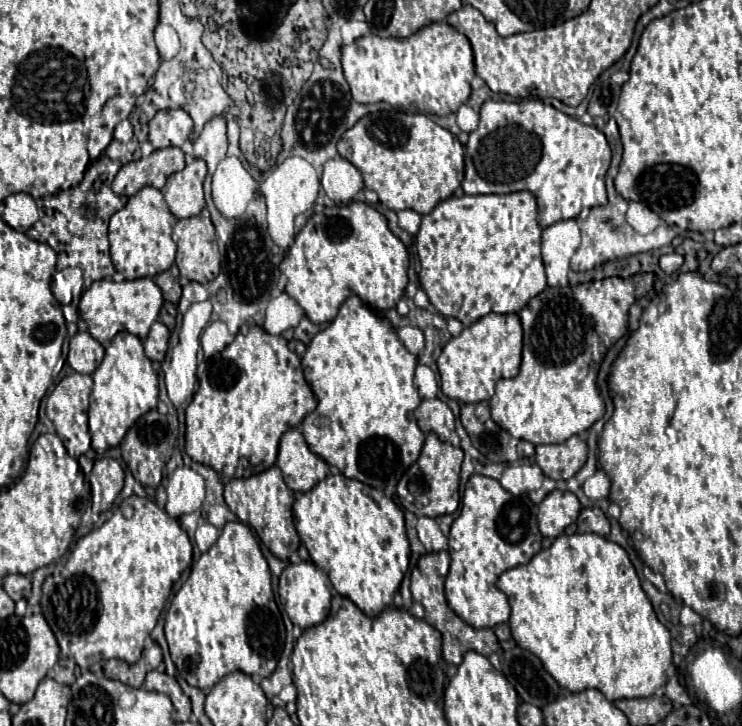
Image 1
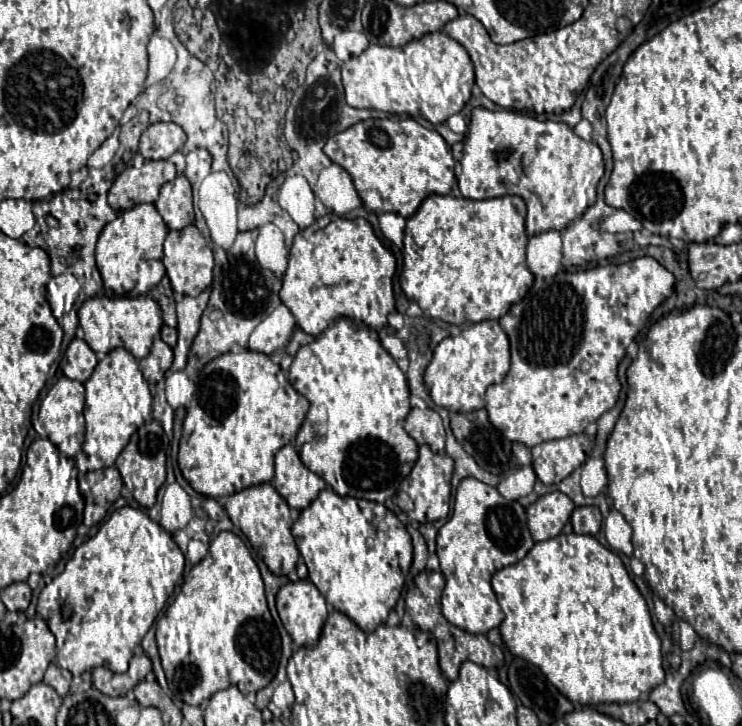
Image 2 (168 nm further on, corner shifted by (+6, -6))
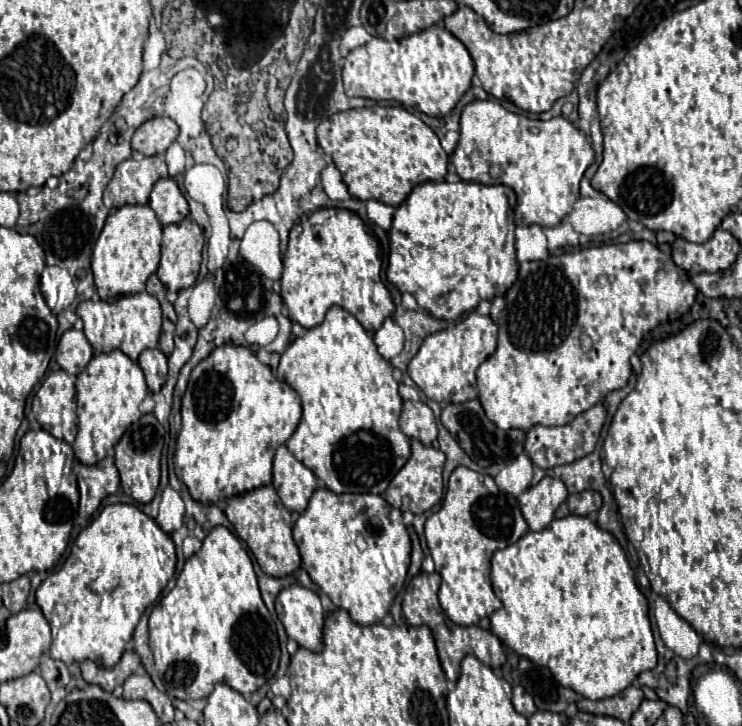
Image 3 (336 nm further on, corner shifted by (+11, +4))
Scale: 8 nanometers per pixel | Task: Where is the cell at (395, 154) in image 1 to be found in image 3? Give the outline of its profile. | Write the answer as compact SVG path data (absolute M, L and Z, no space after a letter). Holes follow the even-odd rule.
M363 107L335 113L317 125L317 143L333 159L351 197L377 199L391 207L405 201L413 187L425 181L443 181L449 157L439 137L403 107Z

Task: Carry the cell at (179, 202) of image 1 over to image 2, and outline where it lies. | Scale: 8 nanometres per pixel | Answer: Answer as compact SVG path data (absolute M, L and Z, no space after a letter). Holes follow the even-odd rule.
M178 175L176 179L164 183L160 187L160 197L154 205L168 229L182 229L190 225L194 221L194 207L192 187L186 175Z

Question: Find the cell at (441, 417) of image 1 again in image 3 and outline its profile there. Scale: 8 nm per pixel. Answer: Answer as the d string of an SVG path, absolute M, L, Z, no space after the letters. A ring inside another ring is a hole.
M405 401L403 403L403 411L401 411L401 417L399 417L399 425L401 425L401 431L409 439L417 439L423 445L433 445L437 441L435 415L421 401L417 401L417 403Z

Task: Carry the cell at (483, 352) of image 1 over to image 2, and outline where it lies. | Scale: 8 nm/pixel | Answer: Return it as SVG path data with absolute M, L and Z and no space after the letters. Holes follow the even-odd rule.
M480 321L460 331L456 337L446 337L436 349L424 373L424 385L436 405L452 411L476 411L484 407L486 387L502 383L510 369L510 343L498 321Z

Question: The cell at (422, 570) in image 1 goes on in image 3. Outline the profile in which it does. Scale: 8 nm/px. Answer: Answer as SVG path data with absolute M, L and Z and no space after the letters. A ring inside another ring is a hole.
M419 573L417 577L413 577L405 589L403 595L403 615L407 619L409 625L417 627L417 625L427 625L433 631L435 643L437 643L437 651L439 651L439 659L441 659L441 667L447 675L447 679L451 683L457 681L459 671L461 671L461 659L465 655L475 655L483 665L489 665L491 669L499 669L505 663L505 653L501 651L501 643L497 641L497 637L491 631L485 631L481 627L461 627L455 625L441 609L439 599L437 599L437 591L441 585L441 575L439 573Z

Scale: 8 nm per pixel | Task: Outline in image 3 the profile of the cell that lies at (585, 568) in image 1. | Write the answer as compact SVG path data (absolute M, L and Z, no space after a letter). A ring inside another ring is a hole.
M567 515L563 519L553 519L543 531L529 531L527 535L523 535L517 543L499 549L493 555L491 561L491 581L493 581L493 591L495 595L501 599L503 607L499 611L495 611L489 619L491 619L491 633L495 637L499 637L499 641L513 649L517 655L527 657L529 661L533 661L535 665L547 667L553 677L563 685L573 689L575 693L587 697L587 699L607 699L613 697L617 693L621 693L623 689L627 689L631 685L631 681L647 669L653 669L653 665L657 665L657 649L655 649L655 641L653 641L653 631L651 631L651 621L649 621L649 607L647 607L647 599L643 597L643 593L637 589L635 583L635 575L627 563L627 557L623 553L623 549L619 547L617 539L609 533L603 531L599 525L595 525L589 517L581 517L581 515Z

